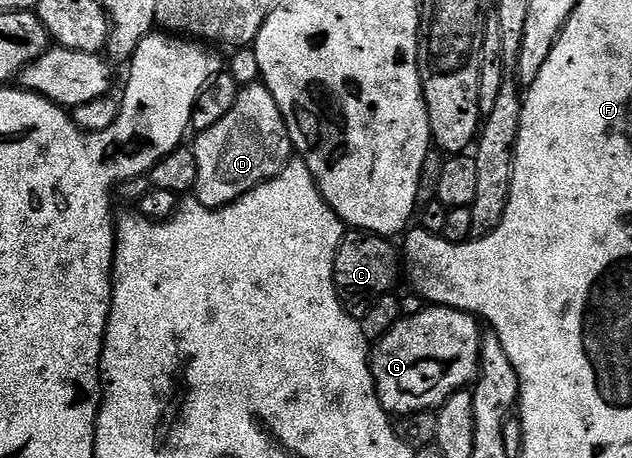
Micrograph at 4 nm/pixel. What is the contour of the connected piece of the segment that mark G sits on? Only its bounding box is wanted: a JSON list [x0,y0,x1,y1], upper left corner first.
[370,305,482,415]

